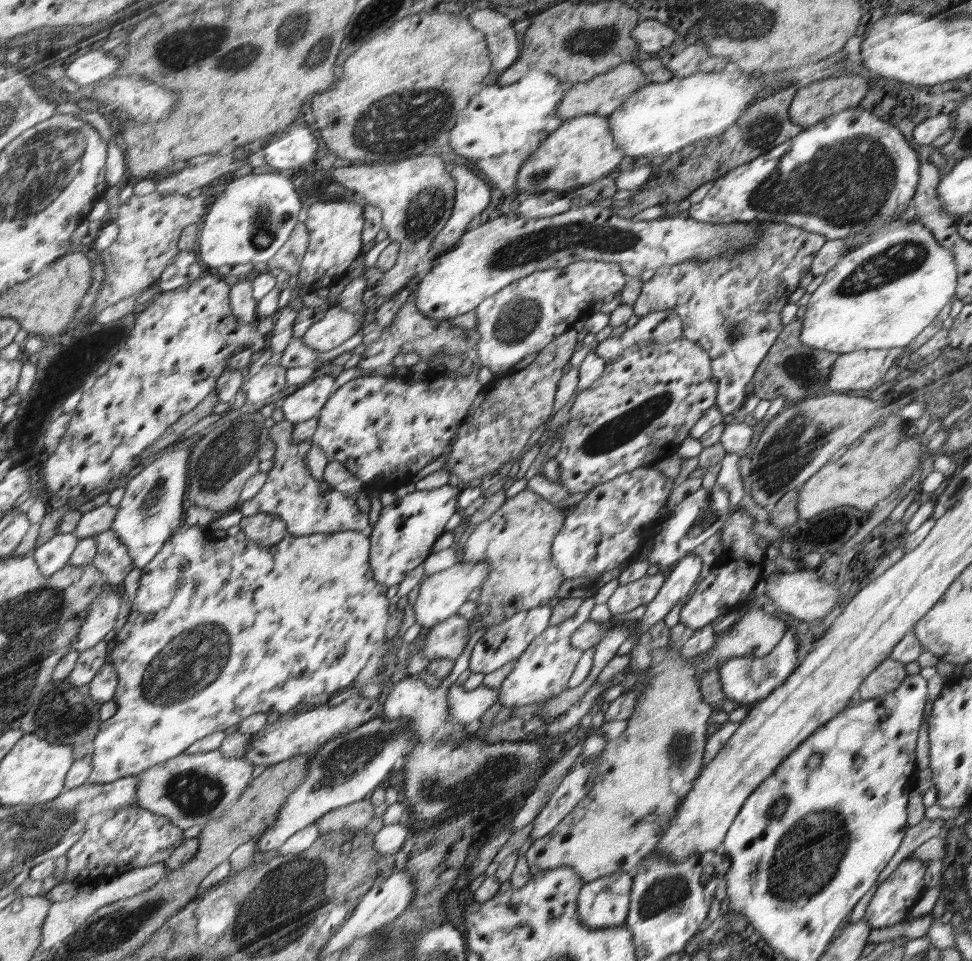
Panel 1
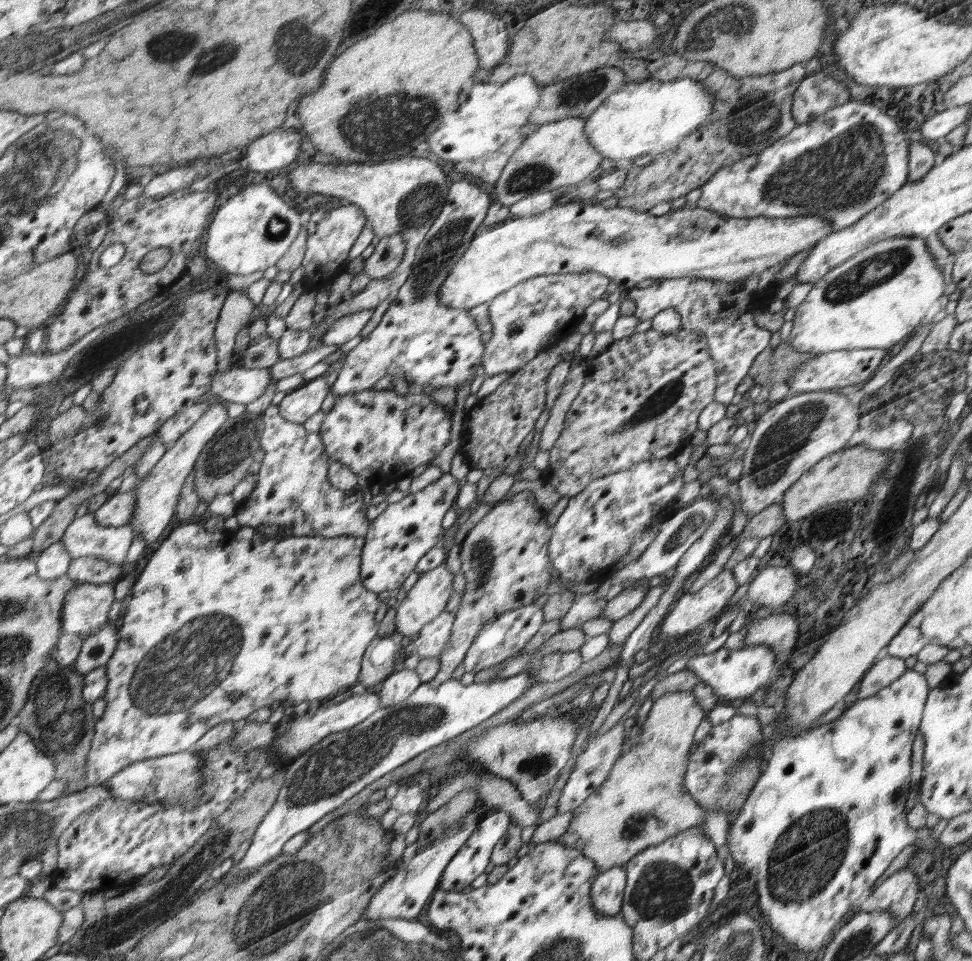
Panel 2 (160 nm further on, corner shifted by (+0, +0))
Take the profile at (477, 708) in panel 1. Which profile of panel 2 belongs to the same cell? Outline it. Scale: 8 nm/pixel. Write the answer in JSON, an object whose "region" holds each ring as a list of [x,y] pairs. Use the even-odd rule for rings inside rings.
{"region":[[[523,671],[521,674],[488,683],[470,684],[464,686],[460,681],[451,679],[446,683],[433,687],[428,683],[422,683],[414,691],[413,695],[404,703],[394,706],[386,706],[369,717],[364,723],[358,724],[358,728],[350,728],[350,732],[336,732],[334,736],[326,736],[322,744],[317,743],[313,748],[306,751],[300,758],[286,763],[286,782],[277,796],[277,802],[273,804],[272,810],[268,812],[256,834],[252,838],[252,843],[240,862],[225,876],[225,880],[238,880],[242,874],[248,874],[252,870],[257,870],[262,865],[280,855],[281,848],[289,838],[295,834],[310,828],[314,822],[318,822],[322,816],[332,812],[334,808],[342,806],[346,800],[356,796],[360,790],[364,790],[370,782],[382,778],[386,772],[396,771],[403,767],[405,763],[412,760],[414,756],[422,755],[425,751],[430,751],[442,743],[448,742],[451,738],[472,730],[478,724],[490,719],[494,714],[506,708],[509,703],[526,692],[532,685],[530,674]]]}

